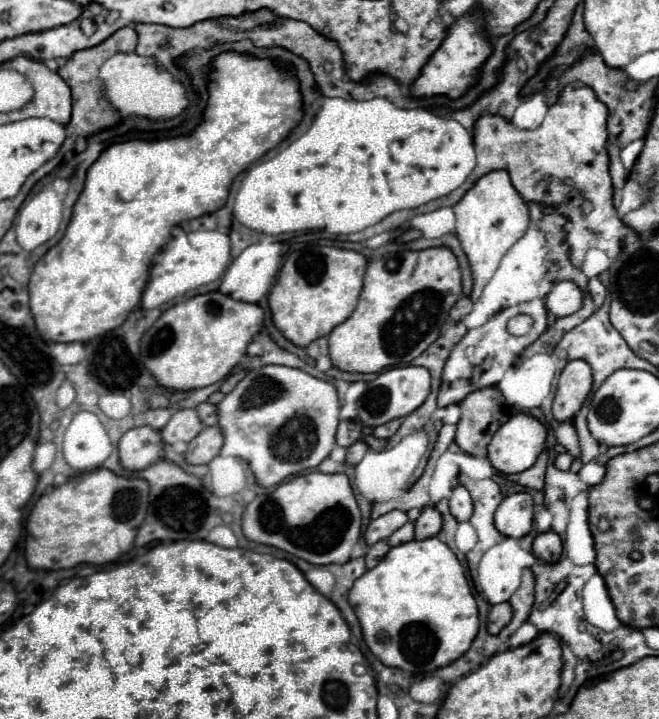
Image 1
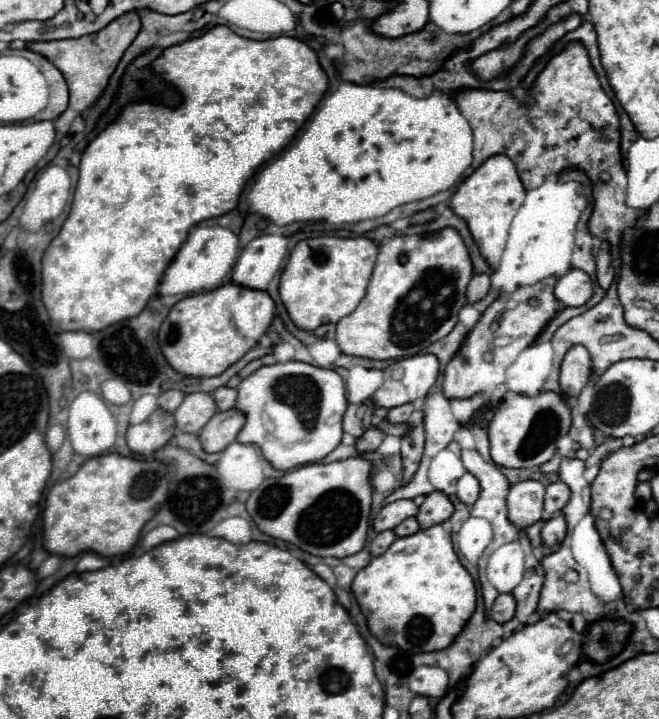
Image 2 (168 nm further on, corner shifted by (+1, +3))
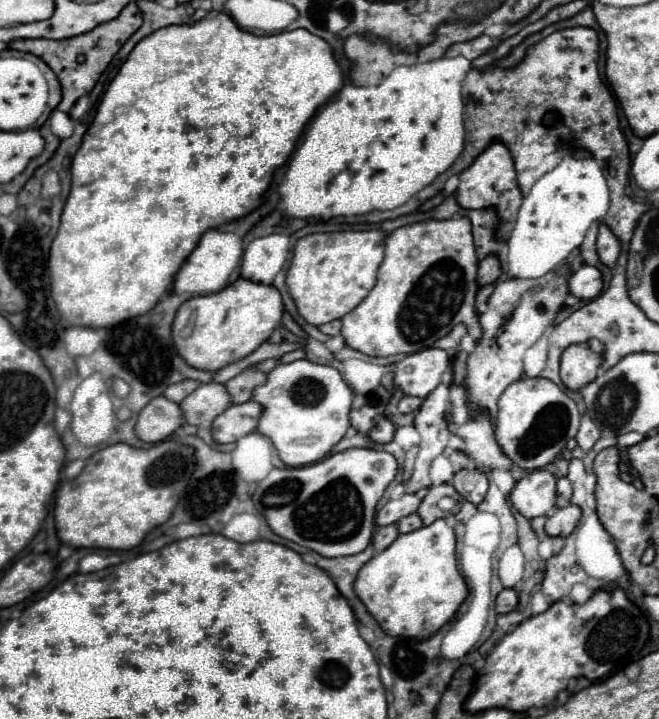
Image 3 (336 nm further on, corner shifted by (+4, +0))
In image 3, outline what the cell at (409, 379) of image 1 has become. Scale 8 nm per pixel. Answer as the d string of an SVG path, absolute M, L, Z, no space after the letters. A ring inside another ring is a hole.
M424 349L396 363L394 381L398 387L402 387L406 395L416 395L424 399L440 385L442 373L448 369L450 357L444 349Z

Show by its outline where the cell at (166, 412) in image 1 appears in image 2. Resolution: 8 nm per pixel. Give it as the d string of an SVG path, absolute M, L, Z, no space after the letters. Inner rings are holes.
M171 390L171 392L163 392L163 396L159 396L157 402L159 402L159 408L161 408L161 410L165 410L165 412L175 412L175 408L183 402L183 398L185 398L183 392Z

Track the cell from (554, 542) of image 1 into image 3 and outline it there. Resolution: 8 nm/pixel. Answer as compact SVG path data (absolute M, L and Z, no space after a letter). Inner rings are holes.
M570 503L566 507L560 507L560 509L554 511L552 517L548 517L546 533L552 535L552 537L556 537L556 535L566 537L566 535L570 535L574 531L574 527L578 525L580 517L582 517L582 509L578 505Z

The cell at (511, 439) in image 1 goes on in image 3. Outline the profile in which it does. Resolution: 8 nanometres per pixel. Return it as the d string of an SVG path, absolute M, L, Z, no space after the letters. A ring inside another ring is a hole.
M522 377L514 381L498 401L496 439L514 465L534 471L554 461L580 427L576 403L554 383L544 377Z

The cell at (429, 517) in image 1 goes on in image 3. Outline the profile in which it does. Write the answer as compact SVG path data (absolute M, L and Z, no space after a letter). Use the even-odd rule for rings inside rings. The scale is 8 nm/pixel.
M442 483L442 485L436 485L436 487L430 487L428 489L428 495L422 499L422 505L418 509L418 515L422 517L424 525L430 525L436 519L444 519L450 513L456 513L460 509L460 505L462 505L462 495L454 489L454 485L452 483ZM444 497L452 497L456 501L456 505L454 505L452 511L444 511L444 509L438 507L440 499L444 499Z

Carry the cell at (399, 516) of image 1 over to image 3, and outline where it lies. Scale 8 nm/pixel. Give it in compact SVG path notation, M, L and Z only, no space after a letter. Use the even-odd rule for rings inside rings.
M404 495L400 499L390 499L378 513L376 513L376 525L390 525L390 523L398 523L402 517L416 513L416 509L420 507L420 499L416 495Z

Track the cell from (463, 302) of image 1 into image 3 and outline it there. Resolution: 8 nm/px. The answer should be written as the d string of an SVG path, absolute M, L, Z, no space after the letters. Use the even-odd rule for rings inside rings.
M488 255L486 259L480 261L480 269L478 269L478 285L488 285L498 281L498 277L502 275L502 267L498 261L498 255Z

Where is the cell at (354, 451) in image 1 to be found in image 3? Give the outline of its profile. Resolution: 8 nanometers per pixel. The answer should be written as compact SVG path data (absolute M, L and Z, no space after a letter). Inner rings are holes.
M382 419L368 435L370 439L374 439L376 443L390 443L394 439L394 433L396 433L396 427L390 419Z

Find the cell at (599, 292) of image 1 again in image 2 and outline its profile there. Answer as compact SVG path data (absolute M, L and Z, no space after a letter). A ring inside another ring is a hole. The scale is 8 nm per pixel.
M603 242L601 250L597 254L597 284L607 290L613 282L613 268L611 268L611 256L609 256L609 244Z

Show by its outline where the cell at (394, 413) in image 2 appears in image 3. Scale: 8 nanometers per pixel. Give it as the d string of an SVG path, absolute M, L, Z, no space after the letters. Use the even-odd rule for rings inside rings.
M404 395L404 397L400 399L400 403L398 403L398 409L400 409L400 413L412 413L414 409L418 409L418 407L420 407L420 403L422 403L422 399L420 399L420 397Z

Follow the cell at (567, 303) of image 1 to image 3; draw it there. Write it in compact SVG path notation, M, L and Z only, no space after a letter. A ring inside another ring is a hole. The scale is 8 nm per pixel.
M582 265L570 277L570 293L580 299L594 299L602 291L602 273L592 265Z

